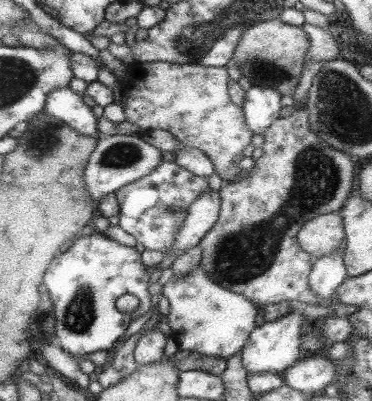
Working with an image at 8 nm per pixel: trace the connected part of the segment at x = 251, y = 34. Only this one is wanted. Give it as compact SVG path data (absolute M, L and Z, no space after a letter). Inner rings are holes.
M275 18L243 30L229 59L240 74L251 81L251 87L271 88L280 96L291 97L297 88L299 74L304 69L303 54L307 52L308 46L307 35L302 29L285 25Z

